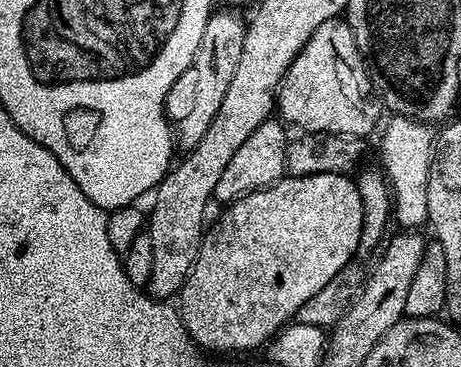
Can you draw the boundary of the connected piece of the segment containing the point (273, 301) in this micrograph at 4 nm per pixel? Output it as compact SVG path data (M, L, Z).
M319 173L318 175L295 175L282 177L276 183L269 184L247 195L234 198L233 202L224 208L225 211L217 219L213 228L204 232L201 244L197 250L197 256L189 266L189 276L179 292L179 314L181 324L186 333L198 348L206 347L209 351L249 351L252 347L268 344L269 340L286 326L296 316L298 309L304 303L311 301L335 273L339 273L344 267L350 266L354 261L353 254L358 254L361 246L361 234L363 233L363 201L359 197L359 189L356 182L349 175L336 175L335 173Z

